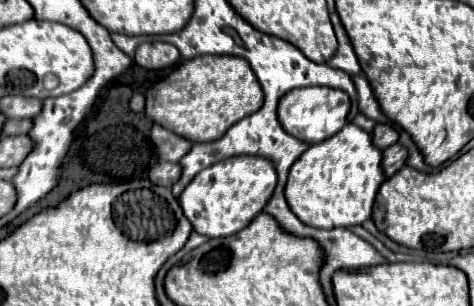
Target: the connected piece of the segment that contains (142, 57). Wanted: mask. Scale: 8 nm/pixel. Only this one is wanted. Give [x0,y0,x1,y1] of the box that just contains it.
[135,41,181,69]

